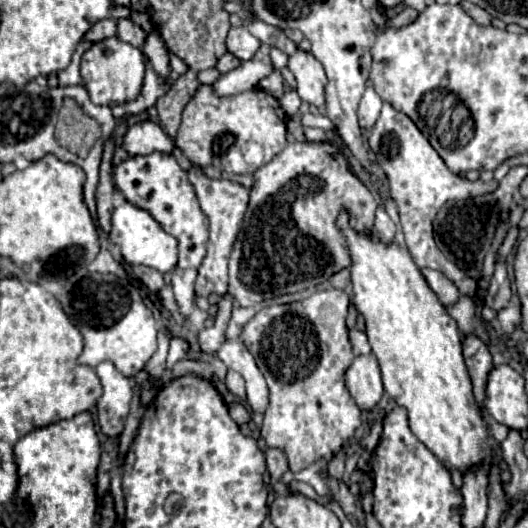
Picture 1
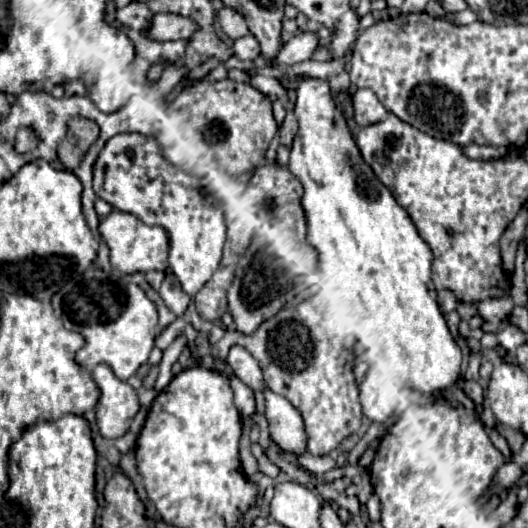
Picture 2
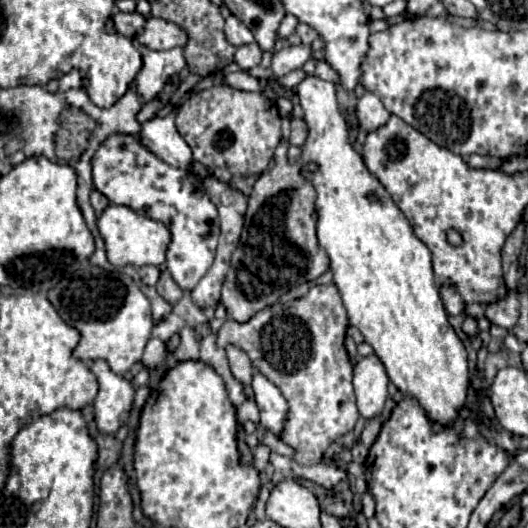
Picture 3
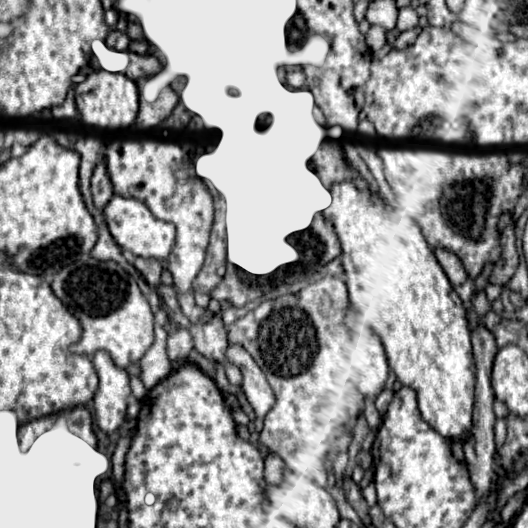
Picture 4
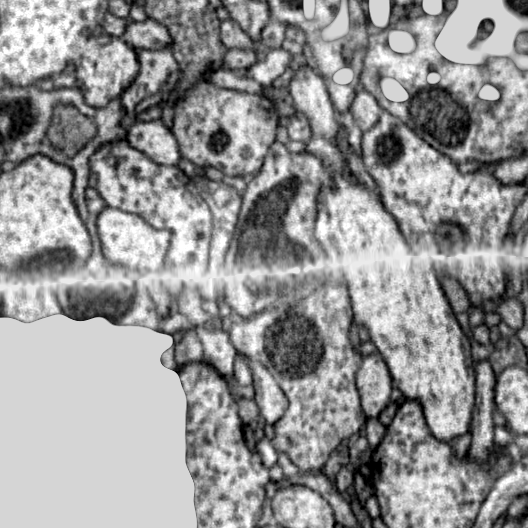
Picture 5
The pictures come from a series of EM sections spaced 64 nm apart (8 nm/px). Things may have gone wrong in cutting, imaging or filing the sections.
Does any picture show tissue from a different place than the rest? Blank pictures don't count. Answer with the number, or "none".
none

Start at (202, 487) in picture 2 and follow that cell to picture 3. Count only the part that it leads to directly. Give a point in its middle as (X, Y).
(186, 460)

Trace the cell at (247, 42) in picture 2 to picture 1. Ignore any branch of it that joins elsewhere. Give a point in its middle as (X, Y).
(228, 63)

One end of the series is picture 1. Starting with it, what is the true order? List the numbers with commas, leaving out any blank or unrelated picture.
1, 4, 5, 3, 2

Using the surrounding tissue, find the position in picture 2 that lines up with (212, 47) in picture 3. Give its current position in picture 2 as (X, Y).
(207, 41)

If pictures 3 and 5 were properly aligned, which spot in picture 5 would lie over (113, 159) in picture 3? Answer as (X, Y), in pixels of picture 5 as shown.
(108, 159)

